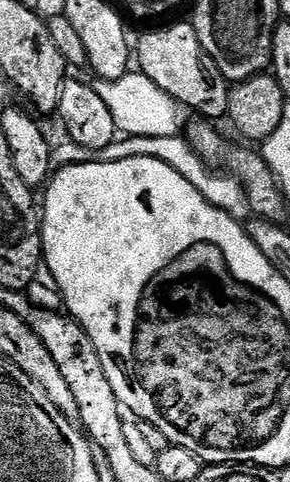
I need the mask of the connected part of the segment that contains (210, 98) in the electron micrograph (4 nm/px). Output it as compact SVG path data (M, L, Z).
M192 22L173 23L147 32L137 43L137 63L142 74L182 108L190 107L197 114L194 116L205 121L224 120L228 116L231 84L203 49Z

